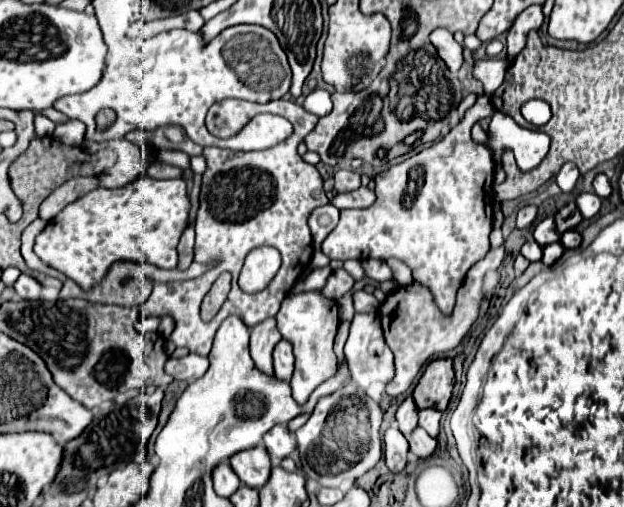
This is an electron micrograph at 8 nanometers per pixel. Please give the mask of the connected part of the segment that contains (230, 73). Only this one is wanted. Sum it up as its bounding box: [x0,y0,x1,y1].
[54,24,292,146]

